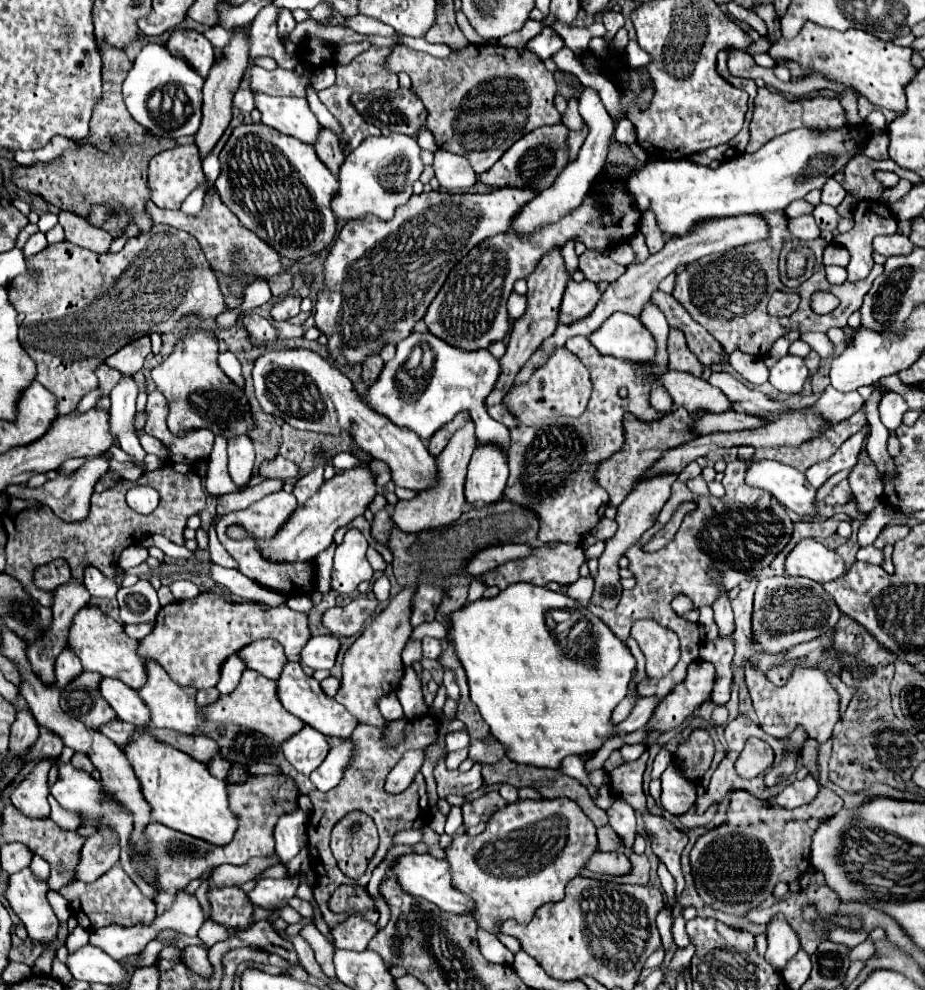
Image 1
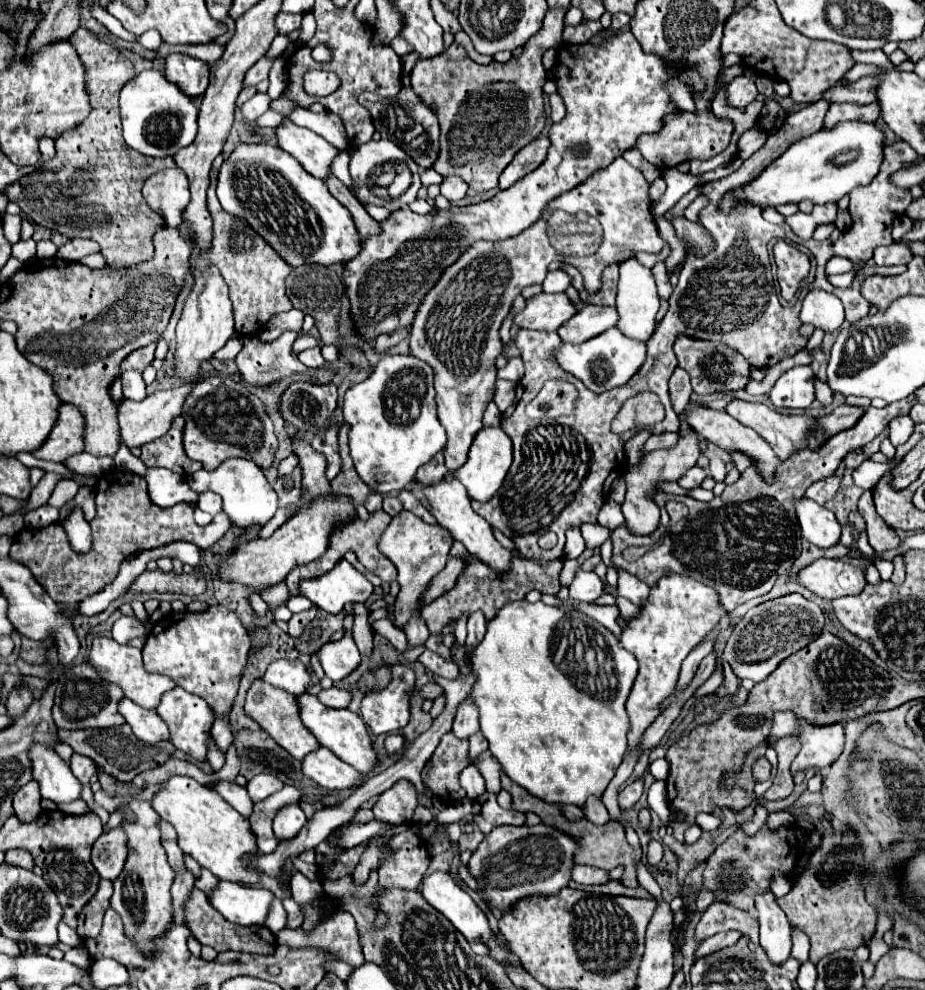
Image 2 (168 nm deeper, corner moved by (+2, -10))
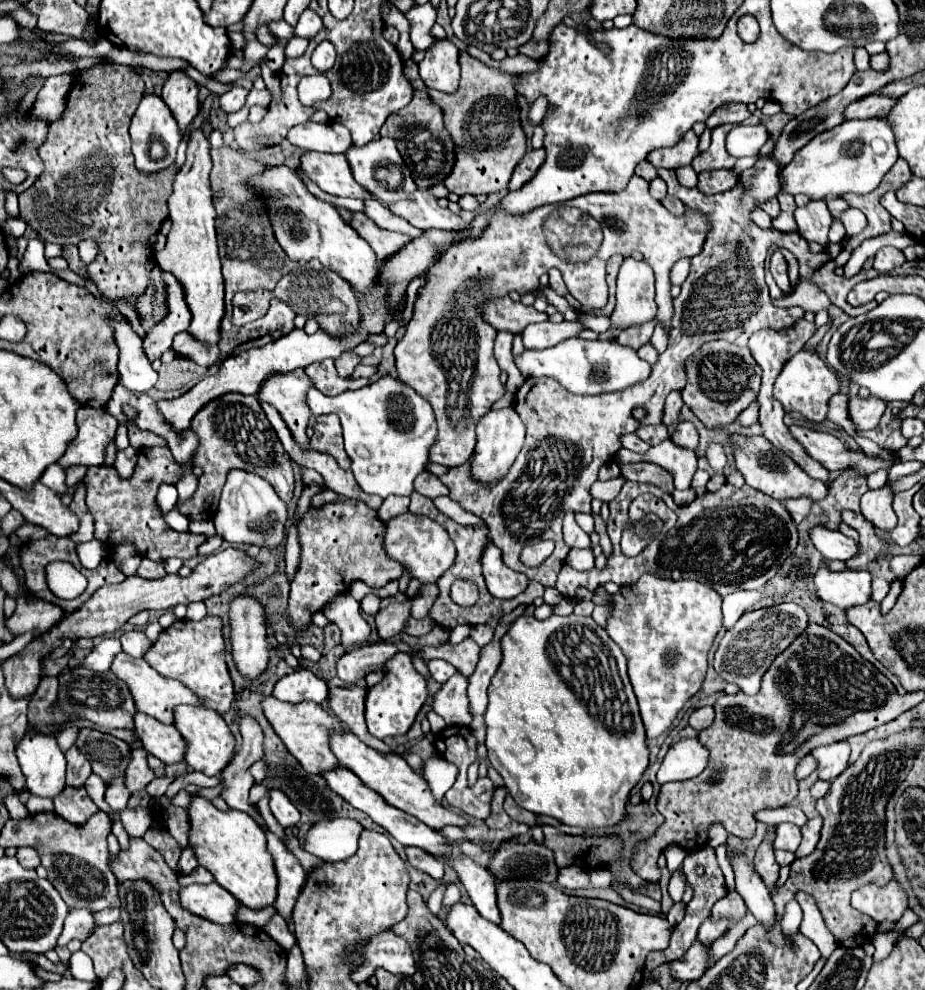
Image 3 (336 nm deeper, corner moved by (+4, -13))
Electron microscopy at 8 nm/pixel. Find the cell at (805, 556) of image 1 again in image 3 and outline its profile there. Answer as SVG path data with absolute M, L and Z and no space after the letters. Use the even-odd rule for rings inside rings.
M823 565L815 573L815 587L823 601L849 609L855 605L865 605L871 599L871 573L849 569L833 573Z

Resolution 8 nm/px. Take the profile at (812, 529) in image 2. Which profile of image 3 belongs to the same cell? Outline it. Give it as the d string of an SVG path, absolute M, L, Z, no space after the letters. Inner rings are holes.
M815 527L811 531L811 541L827 561L847 561L859 553L857 541L839 531L829 531L827 527Z

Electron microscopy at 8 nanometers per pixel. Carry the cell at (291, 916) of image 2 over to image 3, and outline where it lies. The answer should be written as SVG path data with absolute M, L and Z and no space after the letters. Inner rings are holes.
M281 915L271 917L271 919L265 923L263 929L265 929L285 951L289 951L289 949L295 945L295 937L293 937L293 933L289 931L289 927L287 927L287 923L285 923L285 919L283 919Z

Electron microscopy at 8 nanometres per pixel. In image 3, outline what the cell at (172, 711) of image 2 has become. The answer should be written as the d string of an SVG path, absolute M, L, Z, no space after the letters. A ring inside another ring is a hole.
M179 705L175 709L175 727L187 741L187 765L191 765L195 771L201 771L213 777L213 775L219 775L227 767L227 763L233 759L235 737L217 711L207 707Z

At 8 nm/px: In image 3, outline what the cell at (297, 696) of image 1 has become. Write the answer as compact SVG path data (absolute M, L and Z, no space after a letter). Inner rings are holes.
M343 731L343 735L333 735L331 737L331 749L335 753L335 757L341 761L343 767L347 767L349 771L353 771L367 787L371 787L373 791L377 791L389 805L417 817L419 821L423 821L425 825L429 825L431 829L443 829L447 825L455 825L455 827L467 827L467 819L457 815L455 811L447 809L445 805L439 805L435 803L433 795L431 795L431 789L427 785L427 781L415 773L407 761L401 757L401 755L383 755L383 753L377 753L375 749L371 749L369 745L365 745L357 735L353 735L351 731Z

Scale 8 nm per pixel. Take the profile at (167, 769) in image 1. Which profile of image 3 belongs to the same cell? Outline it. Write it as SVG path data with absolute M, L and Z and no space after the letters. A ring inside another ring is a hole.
M195 797L189 807L191 831L189 843L195 847L199 865L209 869L215 881L227 889L241 905L249 909L271 907L277 899L277 873L273 857L267 851L267 837L263 829L243 811L219 811L211 801Z

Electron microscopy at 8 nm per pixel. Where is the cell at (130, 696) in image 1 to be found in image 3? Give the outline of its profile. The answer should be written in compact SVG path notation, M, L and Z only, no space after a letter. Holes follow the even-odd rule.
M137 713L135 733L141 737L145 751L161 759L165 765L185 761L187 745L173 725L165 725L145 713Z

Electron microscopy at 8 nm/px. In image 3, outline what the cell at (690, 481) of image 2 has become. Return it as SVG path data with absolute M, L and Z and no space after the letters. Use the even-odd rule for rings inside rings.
M665 439L663 443L651 447L647 453L637 455L631 451L621 449L619 451L621 461L647 461L647 463L657 463L665 469L669 469L675 477L675 489L685 491L691 487L691 477L697 471L697 457L691 449L683 449L675 445L671 439Z

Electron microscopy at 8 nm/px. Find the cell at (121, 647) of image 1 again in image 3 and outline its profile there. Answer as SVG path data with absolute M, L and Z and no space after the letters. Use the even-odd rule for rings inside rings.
M119 653L115 657L115 663L111 665L111 671L129 685L129 689L133 693L133 699L135 699L135 705L137 705L137 709L141 713L147 713L147 715L151 715L151 717L155 717L155 719L159 719L159 721L163 721L167 725L173 725L173 709L177 705L181 705L181 703L185 703L185 705L201 705L201 699L191 689L187 689L183 683L179 683L175 679L167 679L167 677L159 675L143 659L135 659L135 657L127 655L127 653Z

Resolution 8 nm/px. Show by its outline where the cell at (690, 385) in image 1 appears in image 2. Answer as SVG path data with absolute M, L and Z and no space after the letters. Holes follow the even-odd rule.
M689 400L687 408L683 412L685 412L685 422L693 428L693 432L697 436L709 440L711 444L717 444L719 448L723 448L727 452L733 452L733 450L745 452L747 456L751 456L755 460L755 466L765 476L765 480L771 480L773 478L773 472L775 472L775 466L779 464L779 458L775 456L775 452L769 448L769 444L755 430L743 426L739 420L735 420L733 416L729 416L725 410L707 408L701 402L697 402L697 400Z

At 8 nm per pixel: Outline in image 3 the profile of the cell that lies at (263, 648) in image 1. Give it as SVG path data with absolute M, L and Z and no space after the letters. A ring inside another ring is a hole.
M299 669L291 675L285 675L277 681L273 689L273 697L285 703L303 703L303 701L315 701L321 703L329 695L327 683L313 675L309 669Z

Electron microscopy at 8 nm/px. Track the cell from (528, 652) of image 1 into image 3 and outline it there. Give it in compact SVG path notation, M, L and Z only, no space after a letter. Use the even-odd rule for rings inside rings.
M521 615L501 639L503 661L489 685L487 759L503 777L515 803L531 813L549 815L563 825L607 829L627 817L631 789L649 765L645 727L627 677L627 661L619 645L591 617L557 617L537 621Z

